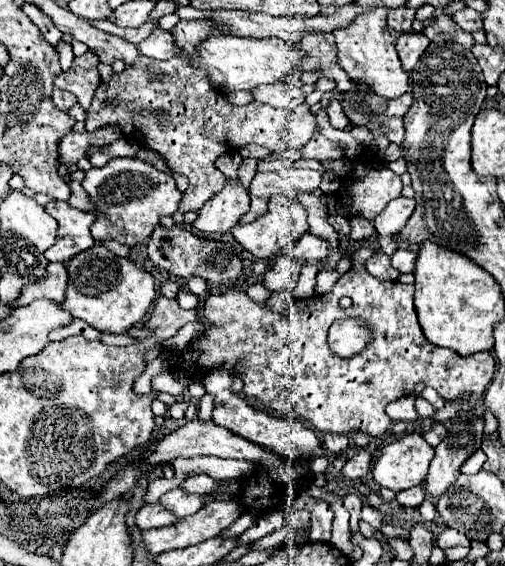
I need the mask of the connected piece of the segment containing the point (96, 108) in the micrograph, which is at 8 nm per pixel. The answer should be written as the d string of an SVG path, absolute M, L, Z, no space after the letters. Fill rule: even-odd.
M179 21L171 33L177 45L185 49L185 57L171 57L169 61L149 61L149 65L137 65L137 69L125 69L121 75L113 75L113 79L107 85L101 83L95 91L93 105L87 111L85 125L87 125L87 131L97 131L103 125L117 123L123 127L125 139L131 139L139 143L141 147L149 147L157 151L161 157L165 157L167 167L173 173L185 175L189 179L189 187L183 193L181 203L179 203L179 211L187 213L187 211L199 211L201 205L209 197L213 197L217 191L223 189L227 177L219 169L215 169L215 159L219 155L237 151L247 143L263 143L263 147L267 147L271 153L283 153L287 149L301 149L301 145L305 145L313 137L317 123L307 103L295 109L275 109L271 105L257 103L257 101L243 105L243 107L227 103L225 95L219 89L213 89L213 85L209 85L205 73L201 73L201 69L193 69L187 61L187 55L193 55L197 41L213 35L213 25L209 25L209 21L195 21L195 23ZM149 69L161 69L161 73L165 73L163 81L151 81Z

